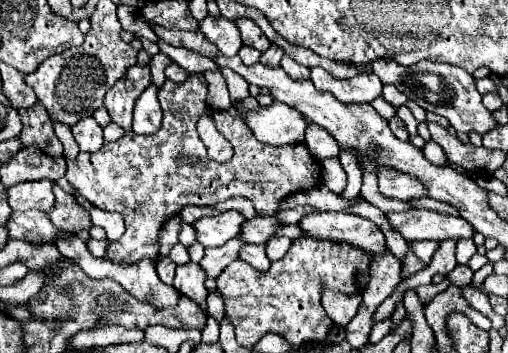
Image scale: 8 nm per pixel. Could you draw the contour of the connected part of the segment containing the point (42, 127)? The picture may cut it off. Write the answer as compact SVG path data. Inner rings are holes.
M36 103L28 109L18 109L18 113L20 113L22 125L24 125L24 129L20 133L20 141L24 147L36 145L52 157L62 155L62 143L54 135L52 121L50 121L50 115L44 105Z

